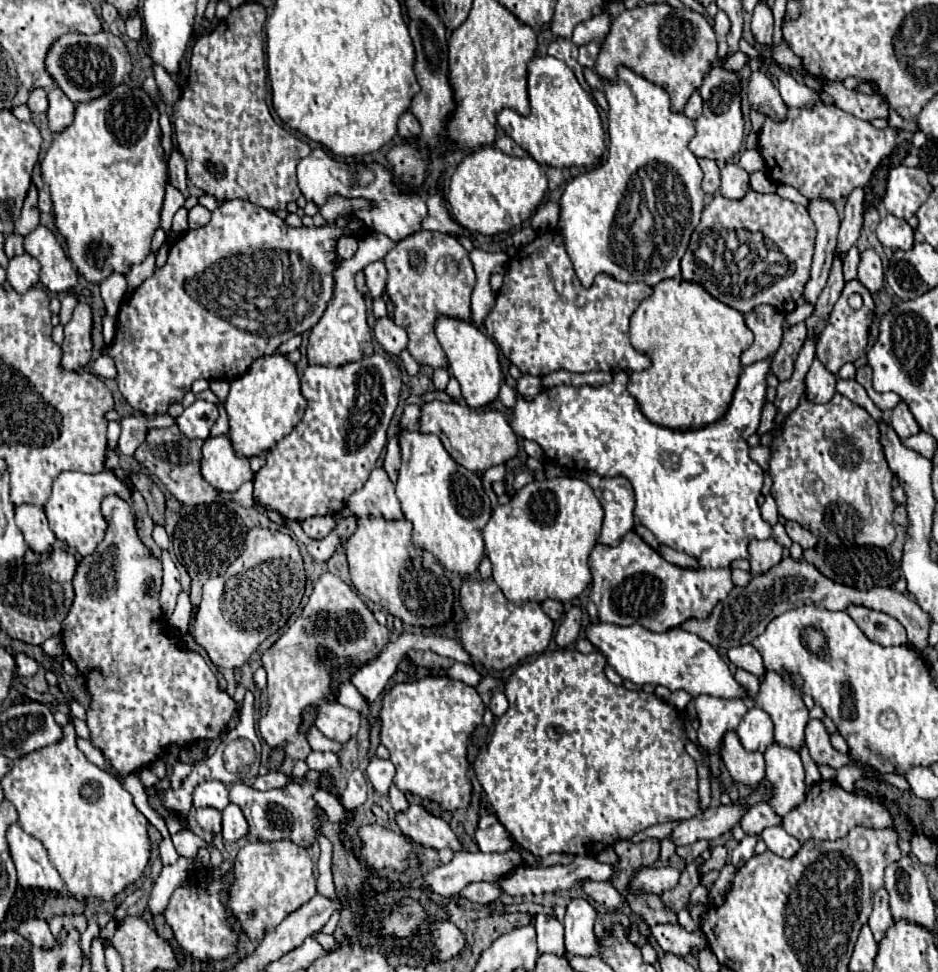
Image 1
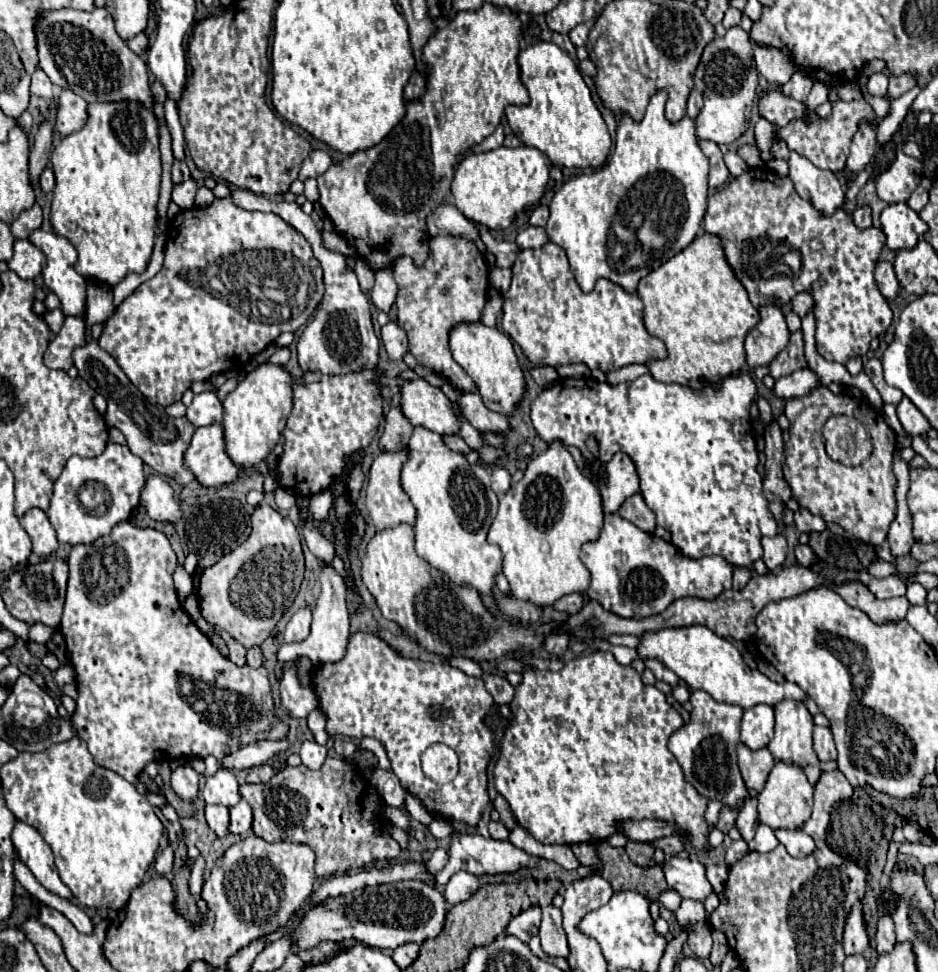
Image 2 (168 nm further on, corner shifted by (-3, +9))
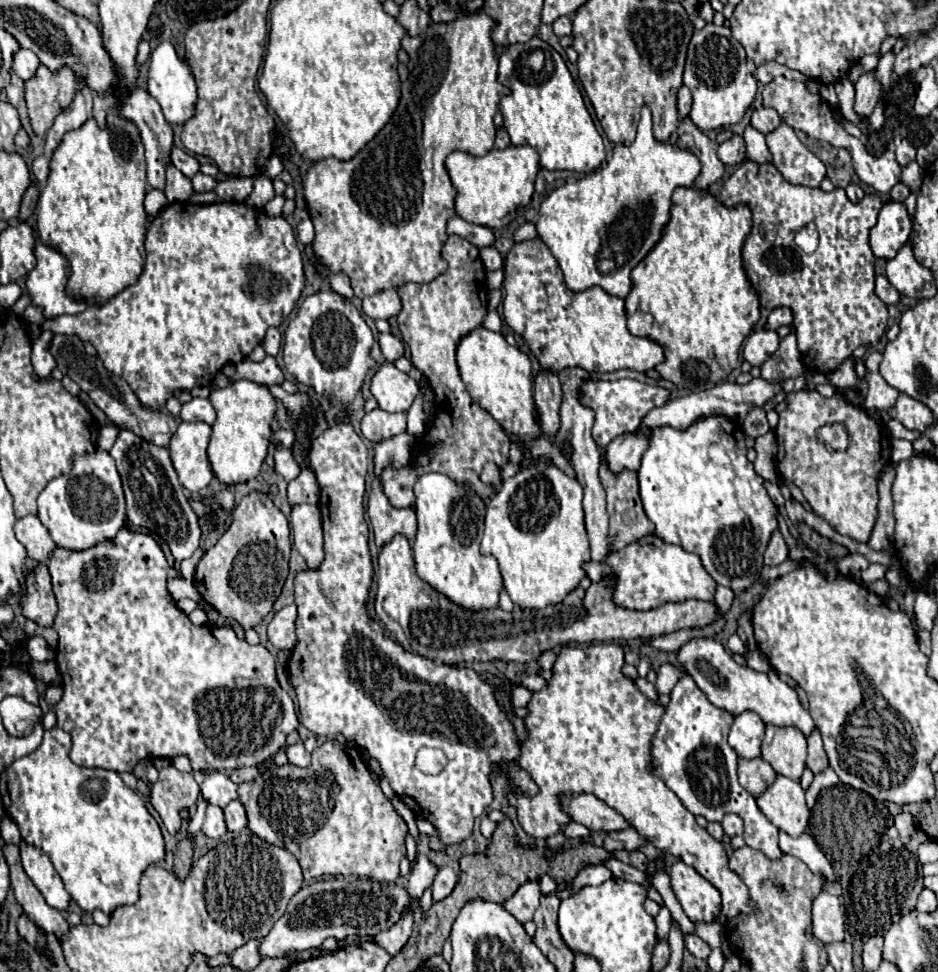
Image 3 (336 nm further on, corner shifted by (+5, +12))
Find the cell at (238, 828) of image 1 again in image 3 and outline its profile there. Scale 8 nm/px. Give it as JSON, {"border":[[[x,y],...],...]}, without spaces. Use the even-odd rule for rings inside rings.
{"border":[[[236,799],[236,801],[230,801],[226,807],[224,807],[224,815],[226,815],[226,827],[228,831],[232,833],[238,833],[246,827],[246,811],[242,807],[242,803]]]}

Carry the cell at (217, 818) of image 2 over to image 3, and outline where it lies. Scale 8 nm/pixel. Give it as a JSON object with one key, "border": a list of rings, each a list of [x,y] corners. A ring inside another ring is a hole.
{"border":[[[208,805],[206,807],[206,817],[204,817],[204,825],[202,825],[202,831],[212,837],[212,839],[218,839],[226,833],[226,825],[224,825],[224,813],[220,807],[216,805]]]}

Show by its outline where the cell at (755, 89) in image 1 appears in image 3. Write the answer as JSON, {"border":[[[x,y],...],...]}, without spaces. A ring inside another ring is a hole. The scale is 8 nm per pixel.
{"border":[[[760,107],[754,109],[752,113],[752,127],[758,129],[760,133],[770,133],[772,129],[776,129],[776,125],[780,125],[780,115],[776,109],[772,107]]]}

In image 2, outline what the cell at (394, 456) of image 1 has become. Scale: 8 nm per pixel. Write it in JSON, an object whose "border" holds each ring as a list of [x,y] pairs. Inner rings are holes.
{"border":[[[392,408],[384,418],[384,430],[378,440],[380,450],[400,450],[408,444],[414,426],[402,414],[400,408]]]}

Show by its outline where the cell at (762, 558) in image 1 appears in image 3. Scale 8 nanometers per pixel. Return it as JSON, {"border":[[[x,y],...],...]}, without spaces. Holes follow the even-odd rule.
{"border":[[[774,531],[768,541],[768,547],[764,551],[764,565],[780,565],[786,561],[786,557],[788,557],[788,547],[786,547],[780,531]]]}

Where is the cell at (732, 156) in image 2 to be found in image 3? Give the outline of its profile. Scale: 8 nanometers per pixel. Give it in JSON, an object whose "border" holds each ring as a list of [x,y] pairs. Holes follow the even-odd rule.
{"border":[[[734,135],[730,141],[724,141],[718,147],[718,159],[724,165],[740,165],[746,159],[746,149],[744,149],[744,139],[740,135]]]}

